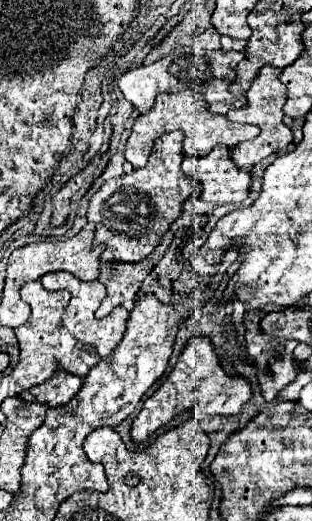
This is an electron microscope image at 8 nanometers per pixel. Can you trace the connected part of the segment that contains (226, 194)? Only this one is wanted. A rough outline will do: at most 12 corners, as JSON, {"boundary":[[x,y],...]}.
{"boundary":[[230,150],[184,156],[180,168],[200,182],[198,198],[230,204],[248,196],[250,174]]}

